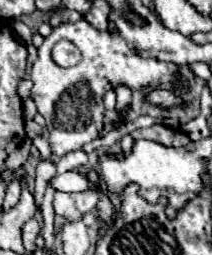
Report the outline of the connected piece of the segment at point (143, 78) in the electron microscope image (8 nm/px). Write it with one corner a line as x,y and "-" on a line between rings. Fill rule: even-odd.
79,19
77,23
61,23
53,33
43,41
39,47
39,57
31,69
31,81
33,91
31,99
37,105
37,111
47,121
47,133
49,133
49,145
53,155
63,157
69,151
77,151
83,145
97,139
99,131
103,129
103,93
109,85
127,83
131,89
151,89
151,87
169,87
173,83
181,85
181,95
185,95
185,83
177,71
177,67
171,63
161,63
157,59
143,59
137,53
133,53
125,41
115,33
99,33
95,27
91,27
85,19
-
67,39
81,51
81,61
73,67
59,67
53,57
51,49
57,41

